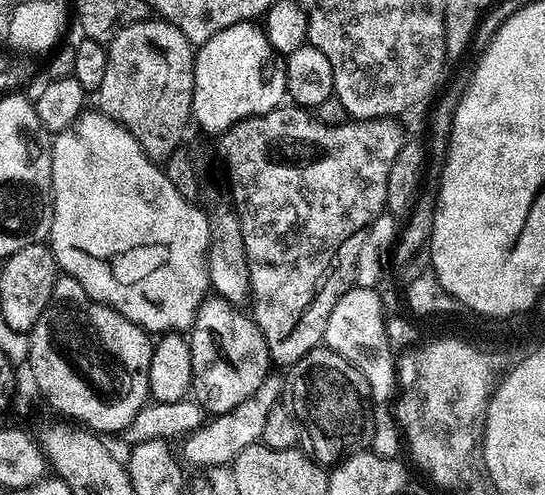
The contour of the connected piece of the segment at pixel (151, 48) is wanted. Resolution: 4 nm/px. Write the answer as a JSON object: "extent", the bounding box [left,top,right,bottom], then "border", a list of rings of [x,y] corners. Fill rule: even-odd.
{"extent":[97,18,196,162],"border":[[[148,18],[119,29],[107,44],[105,79],[97,89],[99,96],[98,111],[113,118],[145,150],[145,154],[156,162],[166,162],[177,149],[184,147],[183,135],[187,132],[187,123],[192,123],[191,103],[193,102],[193,82],[195,81],[196,49],[173,26],[162,18]]]}

